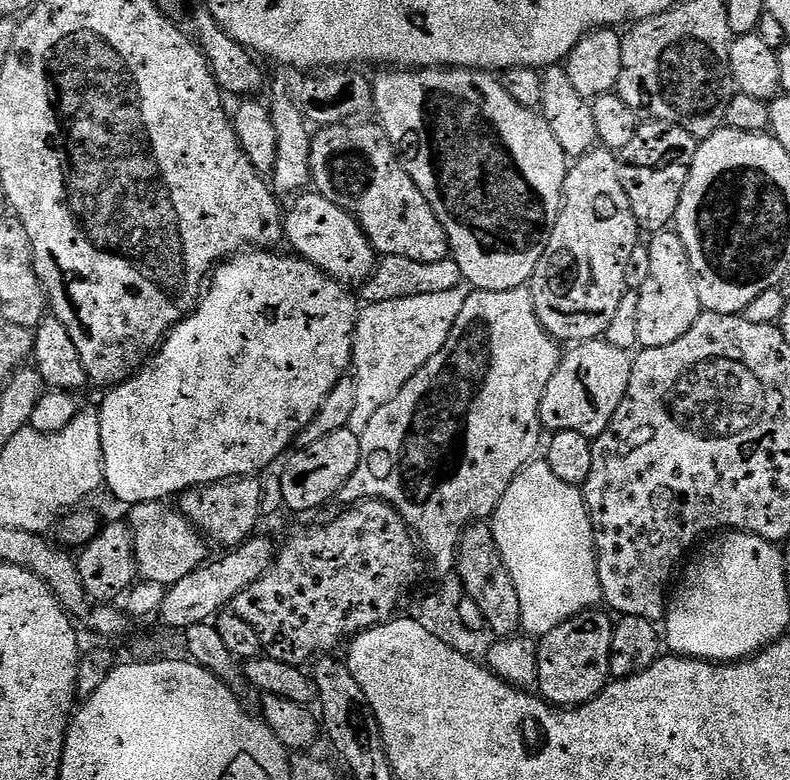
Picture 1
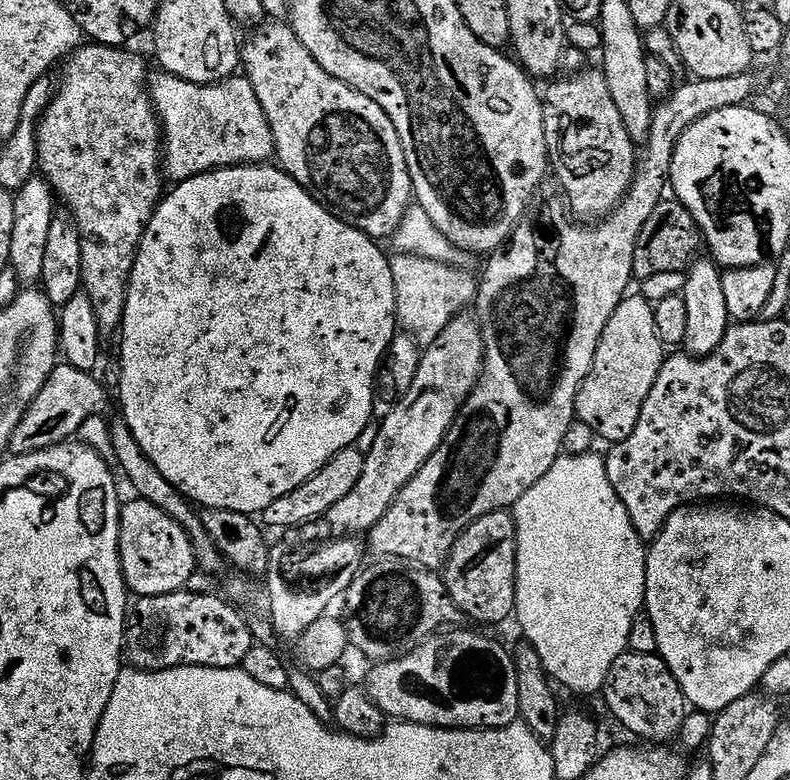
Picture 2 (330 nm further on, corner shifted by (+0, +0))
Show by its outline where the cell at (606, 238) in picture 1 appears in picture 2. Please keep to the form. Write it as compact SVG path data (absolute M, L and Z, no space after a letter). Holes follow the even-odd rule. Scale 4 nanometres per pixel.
M590 71L569 75L569 80L557 79L542 103L550 168L572 207L571 215L581 216L576 218L584 222L600 222L628 195L636 179L638 148L622 122L622 114L618 114L618 106L614 106L614 98L610 98L603 71Z

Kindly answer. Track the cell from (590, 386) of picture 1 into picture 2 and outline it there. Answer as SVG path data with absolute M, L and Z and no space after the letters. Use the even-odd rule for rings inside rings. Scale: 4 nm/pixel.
M625 295L614 310L598 342L590 374L576 399L578 420L590 426L600 440L608 440L609 445L621 444L630 438L634 426L638 426L642 406L666 359L666 345L660 341L655 307L643 295L632 295Z

